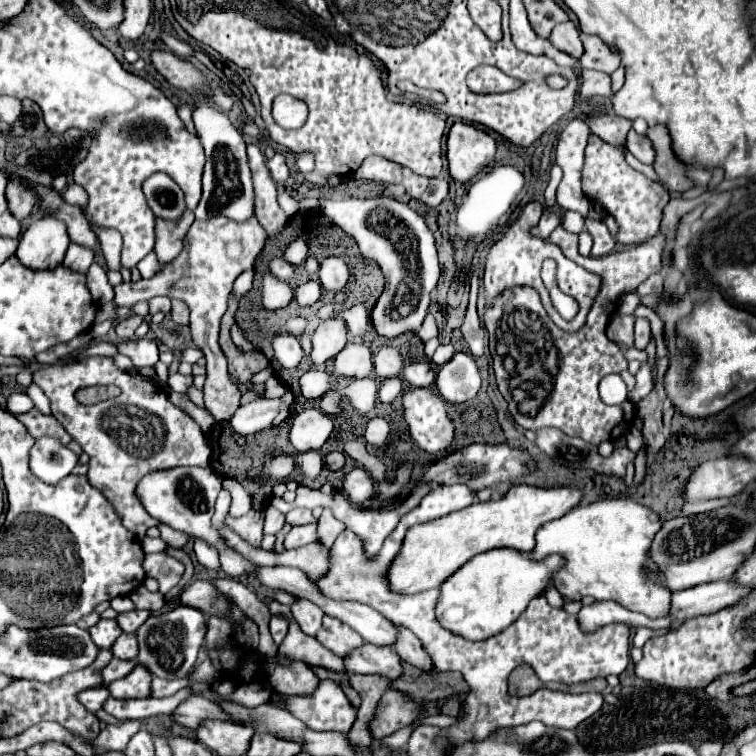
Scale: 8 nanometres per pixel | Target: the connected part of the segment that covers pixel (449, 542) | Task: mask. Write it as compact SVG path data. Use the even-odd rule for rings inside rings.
M512 485L506 495L498 501L486 501L486 503L472 503L470 507L444 515L442 519L434 519L430 523L422 523L422 525L414 525L404 539L402 551L398 553L398 557L394 559L390 571L388 571L388 581L390 581L390 589L394 593L418 593L424 589L432 589L432 587L440 587L454 571L458 571L466 561L470 561L474 555L484 553L488 549L496 549L496 547L514 547L522 553L530 553L536 545L536 531L552 521L552 519L560 519L562 515L566 515L570 509L574 509L582 499L582 491L578 487L536 487L536 485Z

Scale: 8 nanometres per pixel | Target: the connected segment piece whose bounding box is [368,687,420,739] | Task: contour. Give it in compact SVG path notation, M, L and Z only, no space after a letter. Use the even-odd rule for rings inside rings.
M388 687L376 707L376 713L374 713L368 729L374 739L384 739L384 737L392 735L394 731L410 725L418 717L420 717L420 705L416 705L404 693Z

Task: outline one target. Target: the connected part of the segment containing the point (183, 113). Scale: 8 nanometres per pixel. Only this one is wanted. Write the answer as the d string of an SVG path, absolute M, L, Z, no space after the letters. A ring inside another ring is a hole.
M180 102L180 104L177 106L177 111L180 119L182 119L186 125L187 130L197 136L197 132L195 130L193 121L192 121L192 113L190 106L187 103Z

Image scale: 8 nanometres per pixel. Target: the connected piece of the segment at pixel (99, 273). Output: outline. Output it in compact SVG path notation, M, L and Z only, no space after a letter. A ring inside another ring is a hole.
M92 263L92 267L88 269L86 279L88 279L88 289L90 289L96 303L108 303L108 301L114 299L114 289L108 283L106 271L100 265Z

